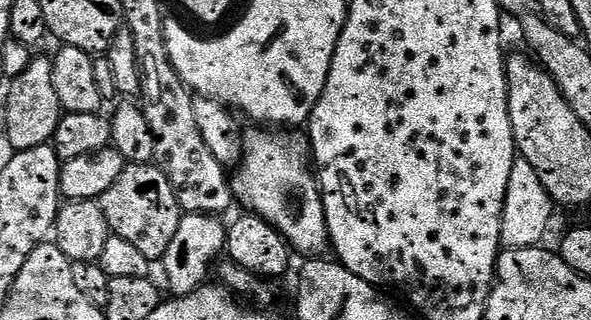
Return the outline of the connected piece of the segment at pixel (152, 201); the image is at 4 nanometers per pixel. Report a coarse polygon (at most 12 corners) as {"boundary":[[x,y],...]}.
{"boundary":[[155,163],[127,164],[101,203],[114,235],[162,261],[181,209]]}

